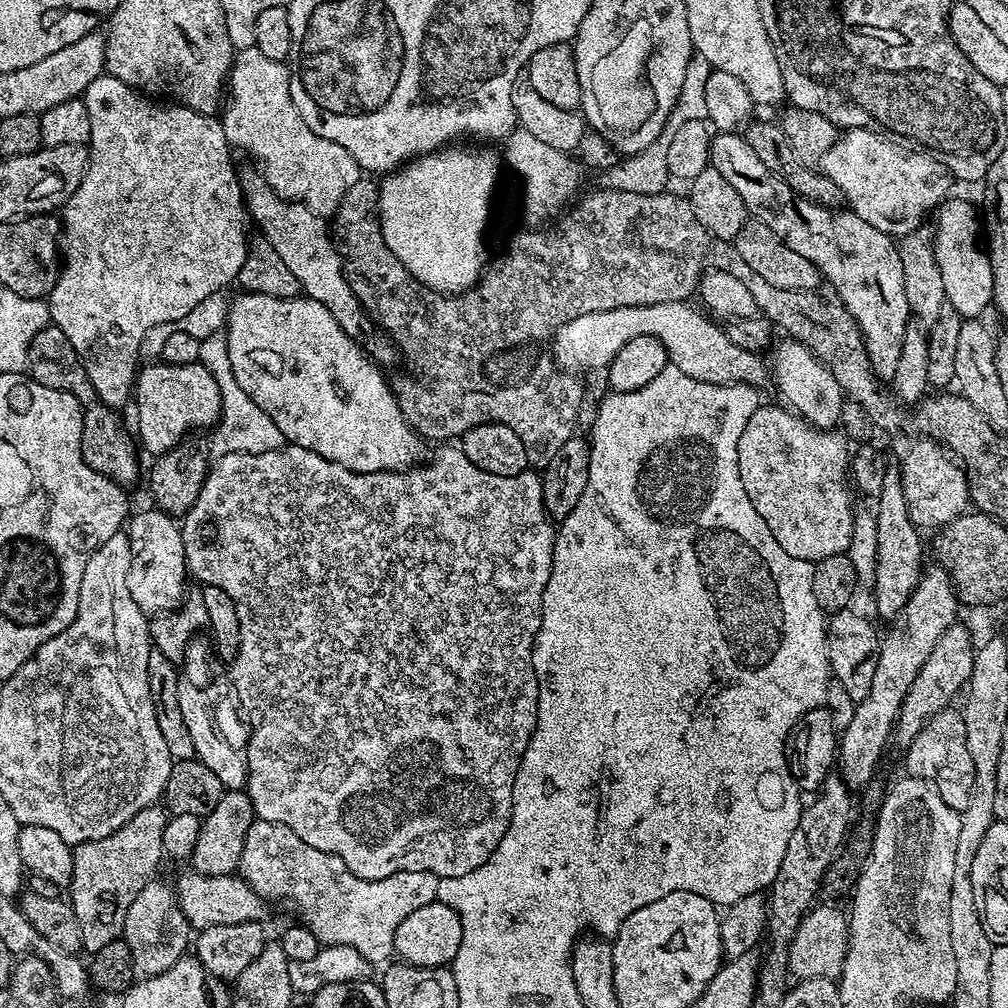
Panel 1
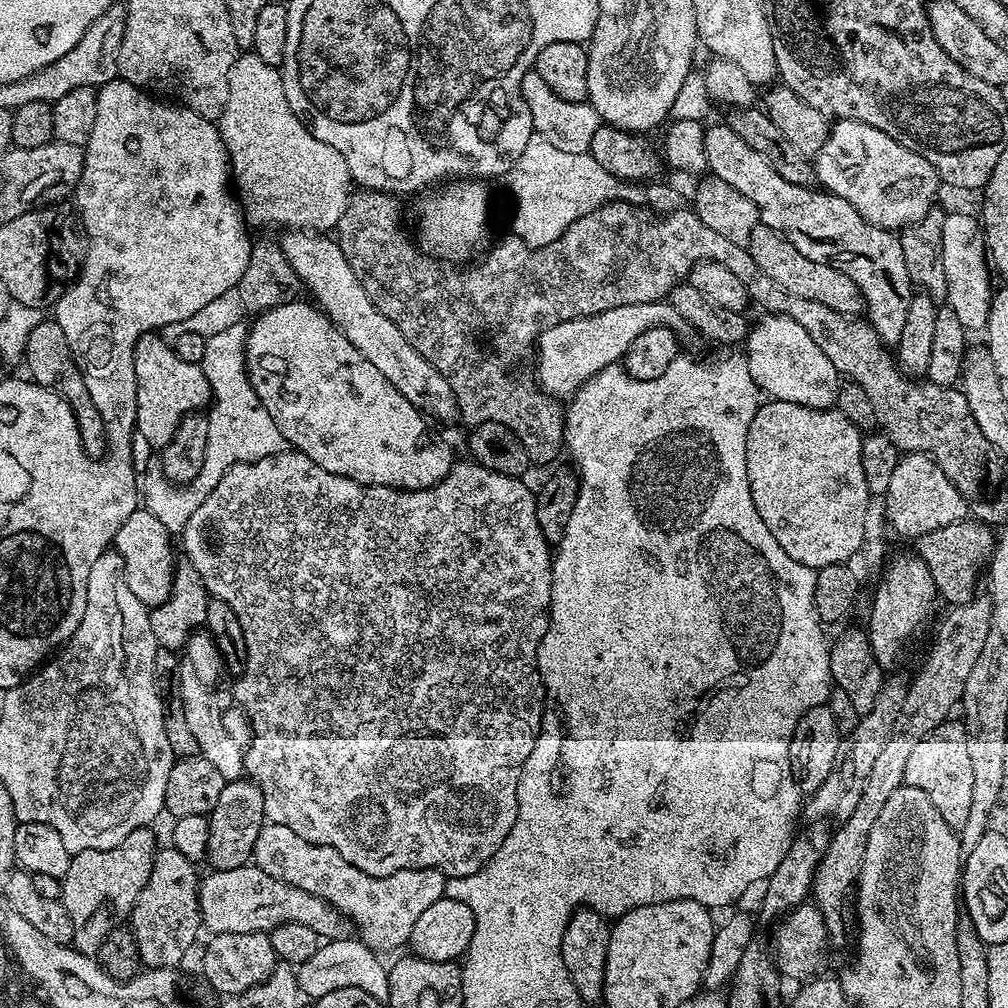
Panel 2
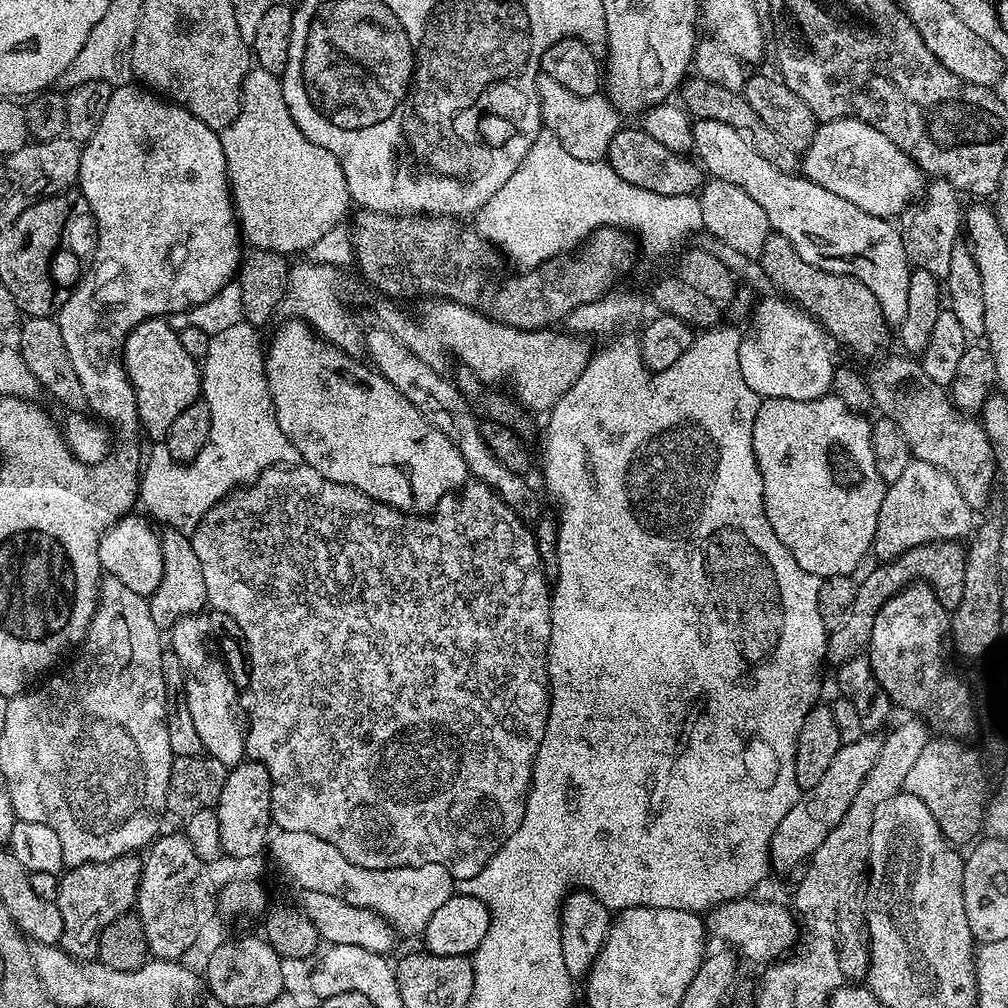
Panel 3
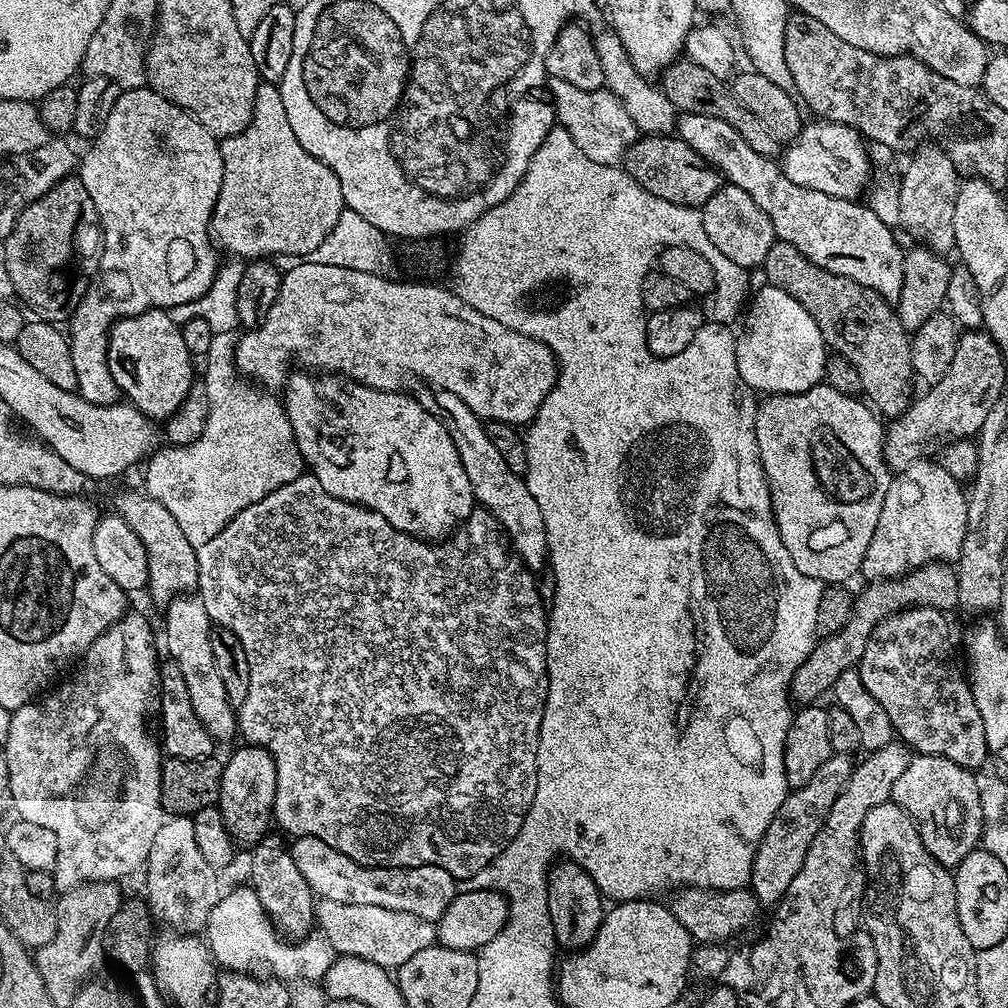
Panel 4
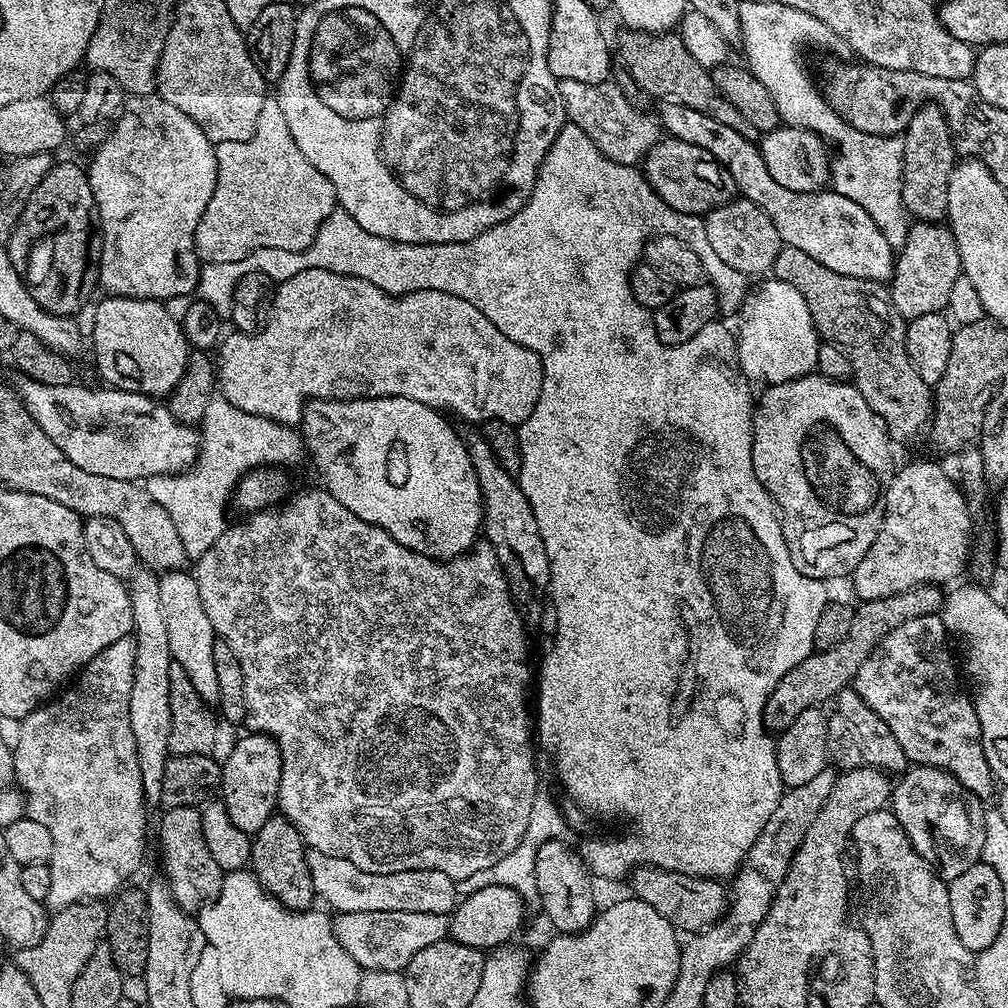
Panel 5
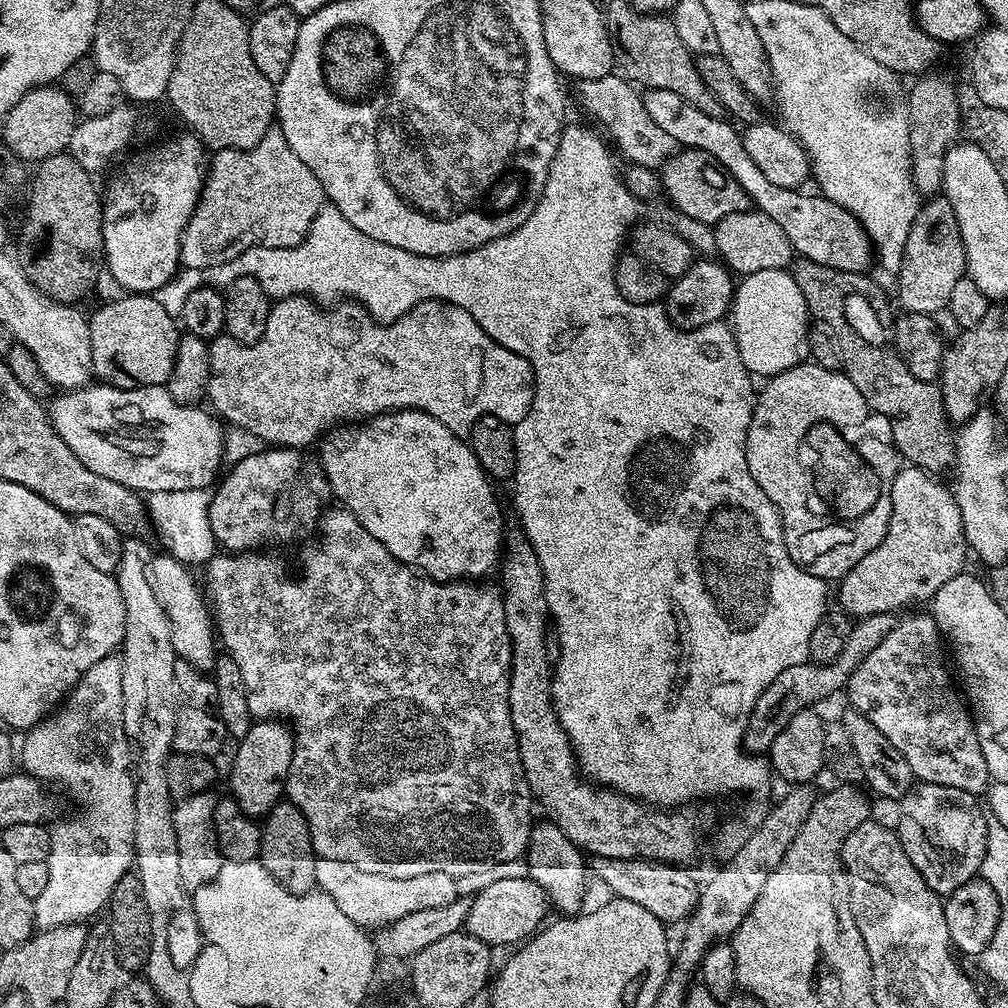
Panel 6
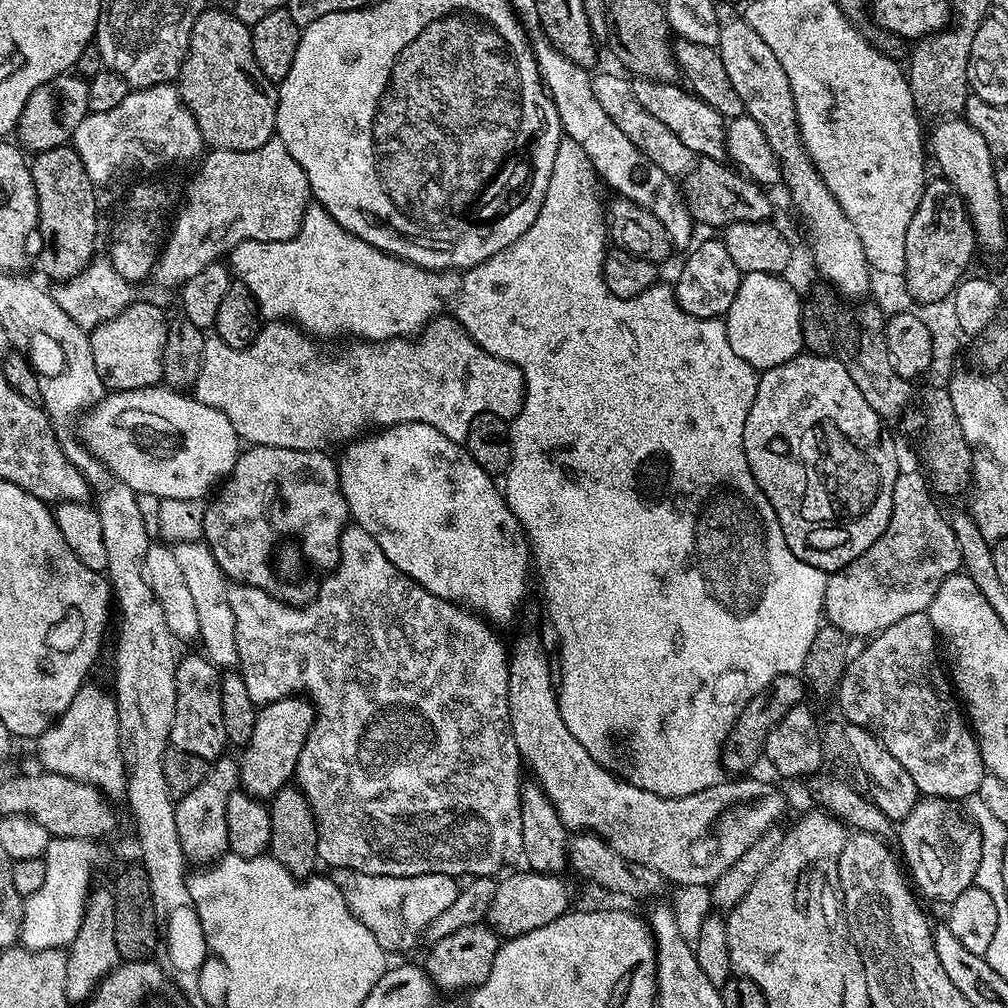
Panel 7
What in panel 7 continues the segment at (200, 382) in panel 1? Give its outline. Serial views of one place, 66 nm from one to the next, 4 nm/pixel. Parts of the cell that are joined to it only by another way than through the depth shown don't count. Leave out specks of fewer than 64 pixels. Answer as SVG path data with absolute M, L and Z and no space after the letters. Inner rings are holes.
M133 302L114 318L91 329L94 366L105 389L125 392L139 388L155 388L164 379L164 347L169 317L159 303Z

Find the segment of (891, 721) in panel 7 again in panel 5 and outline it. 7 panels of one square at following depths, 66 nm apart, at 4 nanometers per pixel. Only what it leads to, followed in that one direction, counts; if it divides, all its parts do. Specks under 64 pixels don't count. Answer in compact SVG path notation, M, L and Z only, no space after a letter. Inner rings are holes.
M939 615L910 618L910 622L902 622L898 630L890 630L890 634L886 634L886 638L874 646L870 658L858 666L854 687L862 702L866 702L866 706L870 706L870 710L874 710L874 714L878 714L878 718L890 726L890 734L898 738L898 746L902 746L913 765L925 764L927 768L941 768L958 778L966 790L987 798L992 792L994 777L986 762L984 735L978 726L978 714L972 705L971 695L965 689L964 692L960 689L961 677L948 653L949 640L948 633L944 631L944 621Z

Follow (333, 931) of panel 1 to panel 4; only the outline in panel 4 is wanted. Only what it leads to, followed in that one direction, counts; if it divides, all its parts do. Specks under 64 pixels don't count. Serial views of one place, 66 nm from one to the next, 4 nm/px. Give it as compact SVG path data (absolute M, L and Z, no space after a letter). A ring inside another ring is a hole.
M298 836L291 841L292 857L302 870L302 878L310 882L313 893L319 899L334 902L358 902L358 906L386 906L386 910L402 910L406 914L418 914L418 918L438 921L446 914L446 906L455 898L458 881L438 866L417 868L371 868L362 866L346 854L338 854L334 846L326 846L320 838Z

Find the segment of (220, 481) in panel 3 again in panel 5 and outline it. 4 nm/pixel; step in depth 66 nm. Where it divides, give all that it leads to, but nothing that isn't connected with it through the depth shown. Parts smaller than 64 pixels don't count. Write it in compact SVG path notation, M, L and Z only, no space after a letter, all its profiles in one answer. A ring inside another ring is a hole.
M232 405L230 408L210 408L206 406L208 417L208 432L199 429L200 434L200 455L196 458L196 463L191 468L175 473L170 476L151 476L146 482L146 487L150 498L162 506L162 510L170 514L171 521L178 528L179 537L182 538L182 545L185 546L185 554L188 558L199 558L218 542L218 538L223 534L226 527L224 521L224 511L233 499L236 491L236 484L246 473L252 472L256 468L266 468L269 466L296 466L301 460L296 457L296 452L276 452L276 444L268 444L268 424L264 424L266 418L260 417L258 420L244 420L246 410L238 410L238 406Z

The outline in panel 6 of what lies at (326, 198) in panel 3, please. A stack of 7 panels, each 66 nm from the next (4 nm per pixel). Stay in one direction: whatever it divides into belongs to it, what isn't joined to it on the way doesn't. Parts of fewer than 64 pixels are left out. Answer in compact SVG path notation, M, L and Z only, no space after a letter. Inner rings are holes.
M270 130L253 148L221 148L213 151L206 168L204 188L180 243L180 262L185 269L208 269L237 258L251 248L289 248L306 238L316 211L326 203L319 178L290 150L290 142L278 130Z

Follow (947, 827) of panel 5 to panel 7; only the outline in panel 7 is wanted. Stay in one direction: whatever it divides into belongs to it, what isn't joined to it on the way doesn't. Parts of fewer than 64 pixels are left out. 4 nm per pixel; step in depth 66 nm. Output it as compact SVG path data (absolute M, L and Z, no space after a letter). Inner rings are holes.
M925 796L917 799L914 810L910 810L910 814L906 814L906 818L898 824L899 851L910 873L911 883L921 897L929 896L941 906L951 904L958 894L962 894L962 890L975 885L978 866L982 862L980 831L961 809L960 813L956 808L959 807L955 800Z

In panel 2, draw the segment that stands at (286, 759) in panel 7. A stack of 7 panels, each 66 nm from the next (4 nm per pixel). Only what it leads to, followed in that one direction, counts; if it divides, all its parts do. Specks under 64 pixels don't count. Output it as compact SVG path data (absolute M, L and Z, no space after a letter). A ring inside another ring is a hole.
M247 778L227 781L218 798L218 806L214 806L207 818L210 826L207 863L212 863L211 867L217 872L240 868L252 860L254 842L258 842L258 834L266 823L262 790Z

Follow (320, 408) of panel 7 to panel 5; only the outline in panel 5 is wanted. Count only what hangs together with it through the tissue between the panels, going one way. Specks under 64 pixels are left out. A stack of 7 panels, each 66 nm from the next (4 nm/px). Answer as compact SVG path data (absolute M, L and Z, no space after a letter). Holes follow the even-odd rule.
M307 268L275 285L268 320L264 323L264 329L261 332L231 335L225 335L218 345L219 395L234 406L238 406L238 410L246 410L248 414L260 415L262 418L272 419L276 423L285 425L299 425L304 405L309 400L359 400L366 396L393 396L394 398L414 398L414 402L422 402L426 406L443 410L448 414L454 410L464 420L477 420L477 422L501 420L518 426L523 420L530 418L542 390L544 367L538 354L534 354L534 350L526 346L518 346L518 342L510 342L510 338L506 338L506 334L502 334L502 330L498 330L498 326L494 326L494 322L490 322L490 318L486 318L486 314L482 314L478 306L470 306L470 302L454 294L446 294L442 290L418 290L391 296L362 278L343 276L321 268Z

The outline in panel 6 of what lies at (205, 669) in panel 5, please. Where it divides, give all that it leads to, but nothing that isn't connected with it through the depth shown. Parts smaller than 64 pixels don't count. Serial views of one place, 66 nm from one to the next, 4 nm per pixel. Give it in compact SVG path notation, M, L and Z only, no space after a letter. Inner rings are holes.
M167 554L153 555L148 562L150 590L154 590L154 598L158 598L162 610L166 610L166 618L170 622L170 642L177 657L190 662L190 666L200 672L208 674L216 667L218 636L214 631L214 622L201 587L199 590L196 586L192 572L193 569L189 565Z

